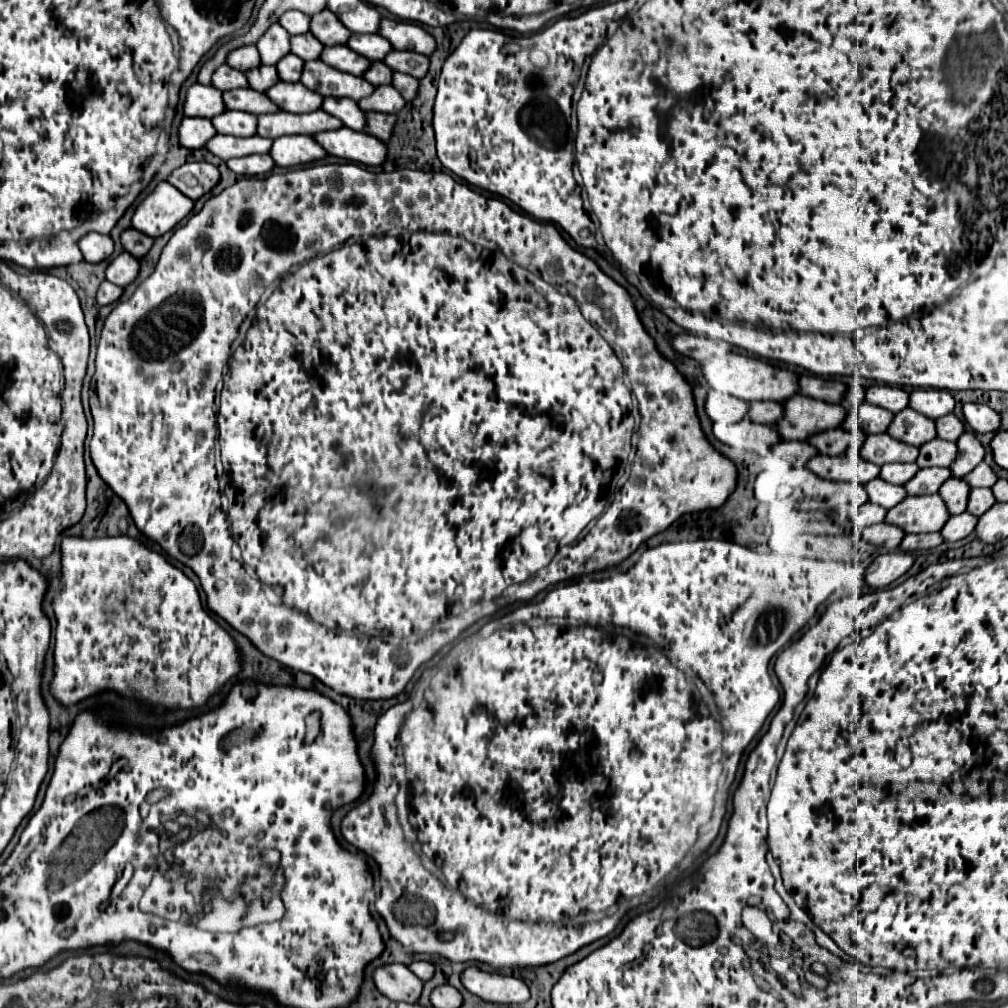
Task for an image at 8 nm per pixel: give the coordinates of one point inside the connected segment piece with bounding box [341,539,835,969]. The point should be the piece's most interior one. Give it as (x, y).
(563, 846)

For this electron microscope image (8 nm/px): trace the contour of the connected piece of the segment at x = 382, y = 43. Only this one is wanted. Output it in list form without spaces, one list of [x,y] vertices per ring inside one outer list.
[[[353,33],[347,41],[347,47],[367,57],[369,61],[381,61],[387,49],[391,49],[391,43],[387,43],[387,39],[377,33]]]

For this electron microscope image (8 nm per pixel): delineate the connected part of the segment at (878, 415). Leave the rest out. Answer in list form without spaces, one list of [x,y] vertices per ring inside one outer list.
[[[869,405],[869,415],[865,413],[861,417],[859,411],[857,411],[857,421],[863,423],[863,431],[865,433],[883,433],[889,427],[891,419],[893,419],[893,413],[891,411],[881,409],[881,407],[875,407],[875,405]]]

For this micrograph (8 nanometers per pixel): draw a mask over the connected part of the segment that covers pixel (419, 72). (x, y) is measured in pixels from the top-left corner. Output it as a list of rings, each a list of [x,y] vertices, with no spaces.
[[[389,51],[383,59],[393,71],[403,71],[407,75],[413,75],[421,79],[427,73],[427,55],[415,53],[415,51]]]

